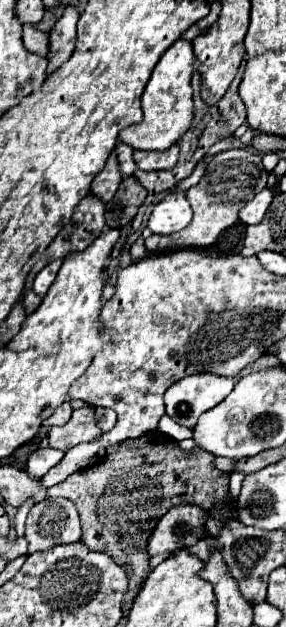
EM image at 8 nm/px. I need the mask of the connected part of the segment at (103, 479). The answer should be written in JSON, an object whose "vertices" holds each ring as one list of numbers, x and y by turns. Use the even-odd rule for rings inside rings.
{"vertices":[[165,436,163,444,155,440,149,442,123,442,119,446,107,448,107,454,93,466,71,474,65,482,51,486,49,496,65,496,69,498,81,516,83,536,81,542,87,544,95,552,109,554,119,566,125,566,129,578,129,590,125,594,125,602,133,602,137,592,141,590,143,580,147,578,149,570,149,554,147,554,147,540,155,530,157,522,167,514,169,508,175,504,195,504,209,510,213,504,223,504,229,492,229,474,217,470,213,466,215,456,207,454,203,448,195,446,193,450,185,452,177,446,175,440]]}

